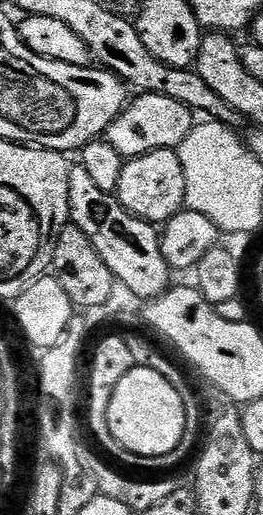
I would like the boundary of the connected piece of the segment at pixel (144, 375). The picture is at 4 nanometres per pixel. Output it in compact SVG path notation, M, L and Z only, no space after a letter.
M134 366L128 371L126 378L122 378L118 386L114 386L114 394L108 399L108 425L113 438L126 450L130 450L130 454L138 454L141 458L168 456L172 451L177 451L183 442L186 430L184 397L156 370Z

